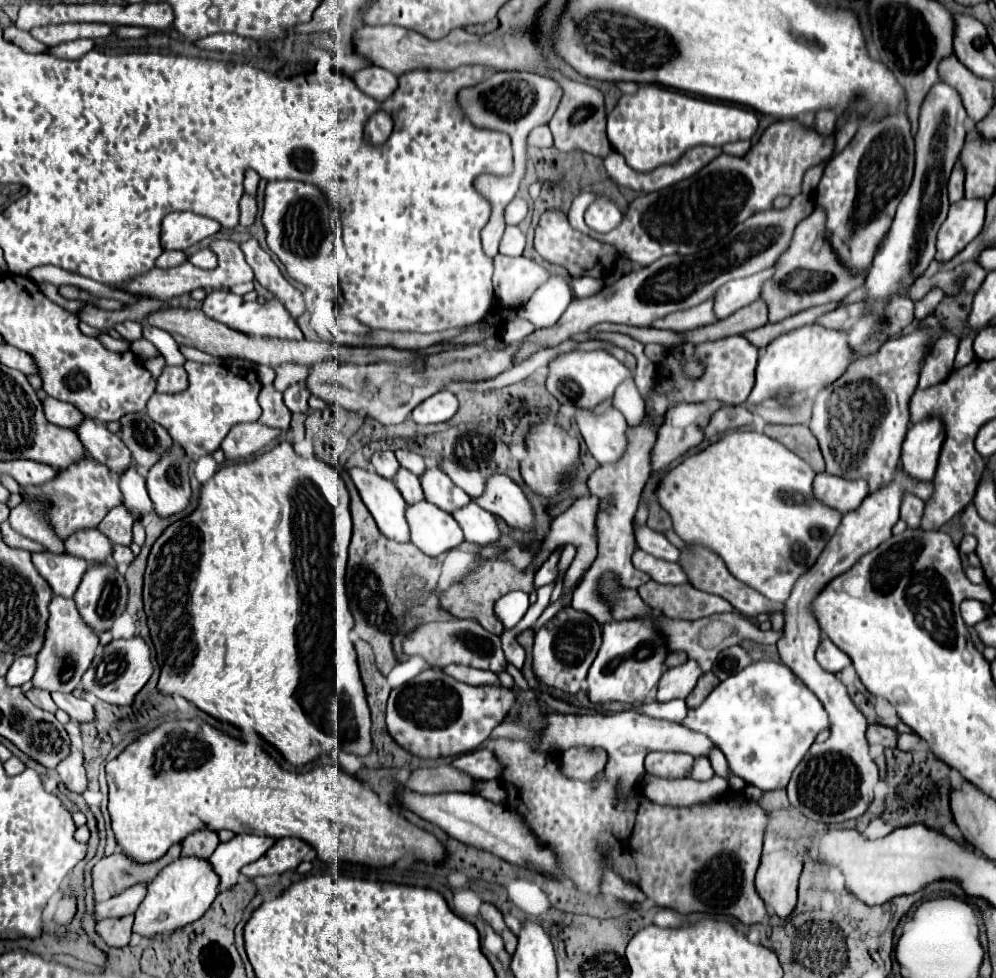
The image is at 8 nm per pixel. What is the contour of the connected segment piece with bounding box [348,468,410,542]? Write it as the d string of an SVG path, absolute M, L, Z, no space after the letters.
M350 468L348 474L356 484L366 508L374 516L380 532L396 542L408 542L410 528L404 520L406 502L398 488L390 480L364 468Z

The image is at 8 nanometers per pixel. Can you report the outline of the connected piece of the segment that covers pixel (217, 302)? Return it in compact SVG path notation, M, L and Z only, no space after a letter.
M216 290L216 292L210 292L204 298L202 312L210 320L226 324L228 328L232 328L236 332L242 332L242 334L280 338L280 340L302 340L304 338L300 328L298 328L298 324L294 322L294 318L288 316L288 312L284 312L284 308L282 308L282 304L278 300L270 300L270 302L258 304L258 302L246 302L244 298L228 292L228 290Z

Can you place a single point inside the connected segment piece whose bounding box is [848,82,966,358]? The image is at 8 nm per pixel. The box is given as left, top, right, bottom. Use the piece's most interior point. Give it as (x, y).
(911, 244)

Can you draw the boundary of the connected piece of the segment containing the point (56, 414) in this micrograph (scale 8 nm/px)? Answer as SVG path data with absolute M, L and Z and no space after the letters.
M46 398L46 400L42 400L42 406L44 406L44 416L56 426L74 428L80 420L84 420L80 416L80 412L76 412L76 408L72 408L72 404L68 404L68 402L60 402L56 398Z

